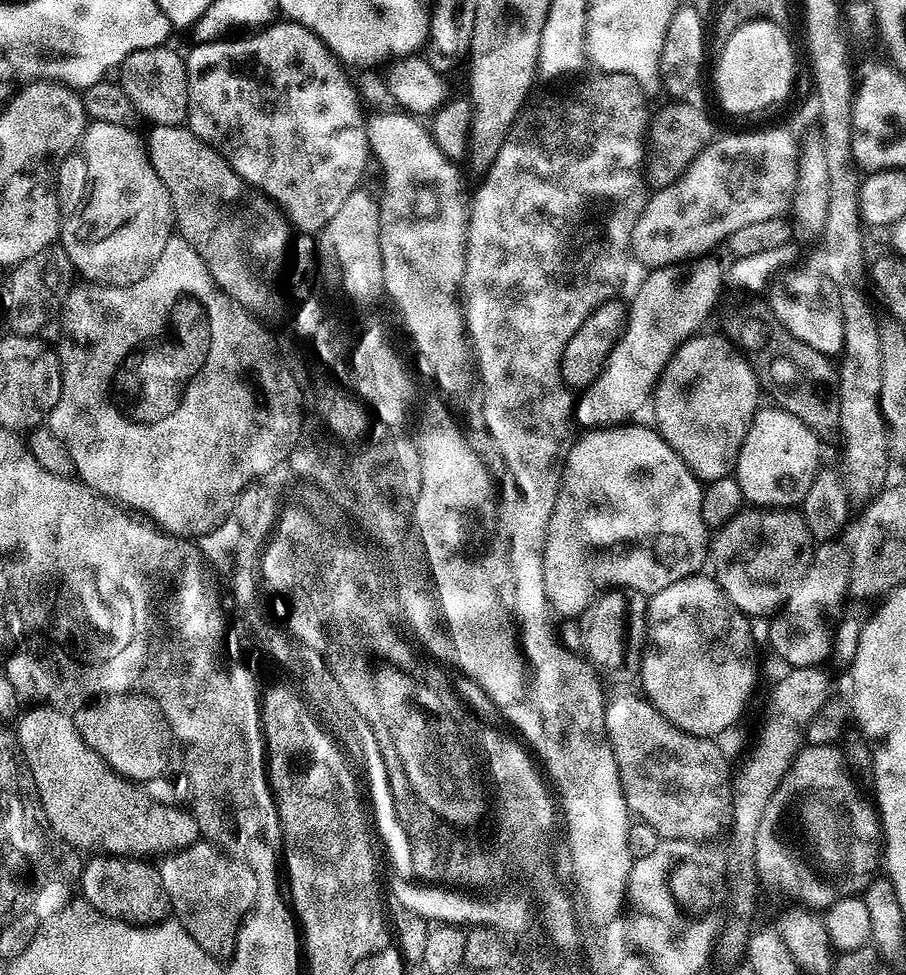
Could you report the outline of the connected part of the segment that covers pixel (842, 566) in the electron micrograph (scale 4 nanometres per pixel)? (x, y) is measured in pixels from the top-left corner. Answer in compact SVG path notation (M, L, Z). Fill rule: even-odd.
M824 542L813 551L806 574L802 574L802 582L798 582L798 590L790 594L784 607L770 620L768 644L773 654L788 664L784 666L815 668L825 663L823 660L832 652L832 623L848 596L851 569L849 549L845 545L843 548L840 542Z

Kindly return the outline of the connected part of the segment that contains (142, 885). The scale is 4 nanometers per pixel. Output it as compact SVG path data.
M92 858L89 860L92 861L85 868L79 869L78 885L80 884L80 892L84 895L85 902L83 903L95 915L138 928L155 926L169 915L168 900L164 896L155 867L147 868L144 865L147 863L131 862L126 858Z

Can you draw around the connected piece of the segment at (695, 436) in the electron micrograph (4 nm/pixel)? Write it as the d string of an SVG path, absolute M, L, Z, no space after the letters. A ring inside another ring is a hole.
M703 334L692 335L687 341L685 341L673 353L669 361L666 362L665 368L661 371L659 380L656 381L656 387L650 397L650 412L652 408L652 416L654 421L654 427L657 432L660 433L660 437L668 443L670 450L677 455L681 463L685 468L691 472L692 476L700 482L711 482L713 480L720 480L723 476L732 476L736 467L736 459L738 454L742 450L742 442L746 438L746 430L750 426L752 421L752 415L758 411L758 403L756 399L761 399L762 393L760 391L760 385L756 383L756 376L753 375L751 368L745 363L743 356L737 354L731 347L726 346L723 339L715 340L712 336L702 336Z

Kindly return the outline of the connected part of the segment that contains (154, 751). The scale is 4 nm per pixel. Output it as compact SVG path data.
M131 695L107 697L105 700L81 708L73 715L72 721L88 748L94 749L116 775L124 777L127 781L146 782L164 770L164 750L160 747L155 733L158 722L151 705L141 697Z

